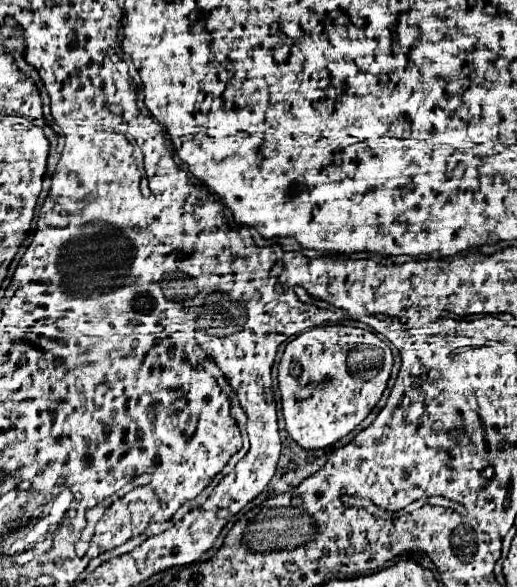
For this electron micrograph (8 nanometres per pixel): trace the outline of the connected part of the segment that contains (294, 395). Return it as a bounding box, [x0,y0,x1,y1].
[279,325,393,451]

